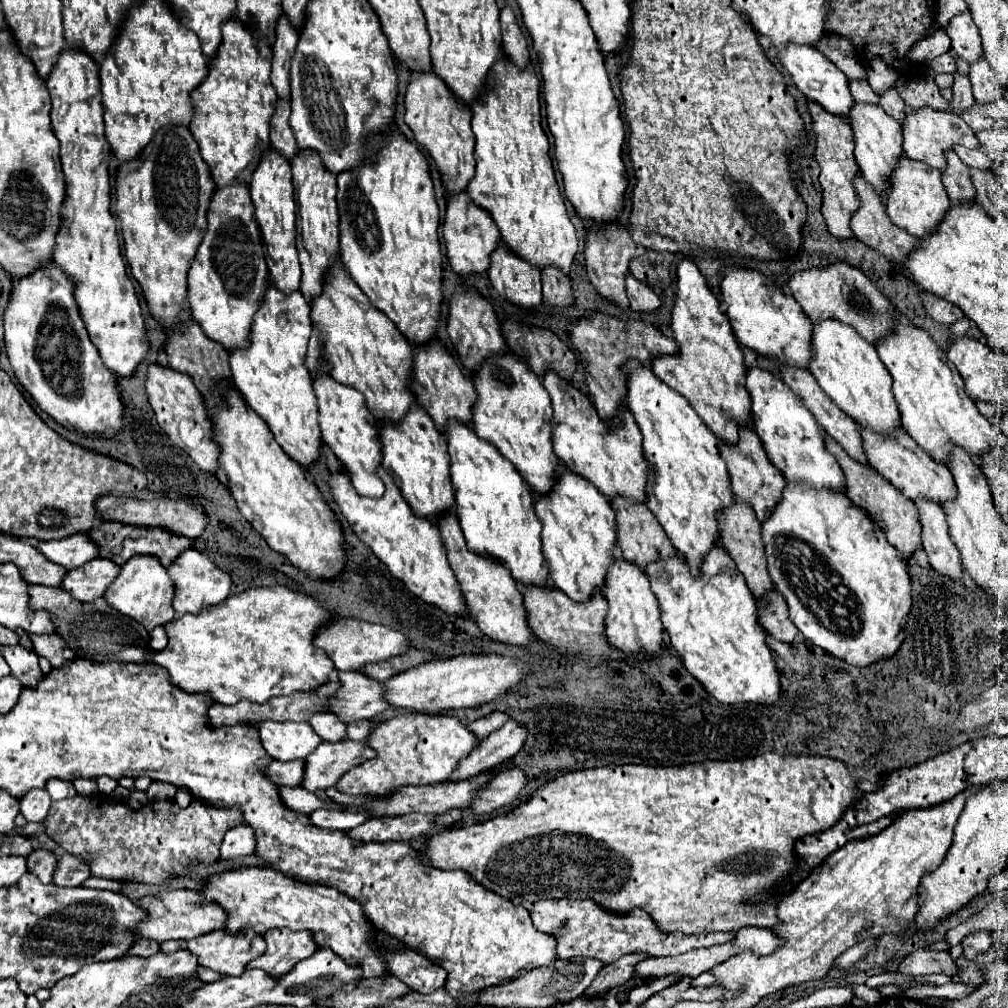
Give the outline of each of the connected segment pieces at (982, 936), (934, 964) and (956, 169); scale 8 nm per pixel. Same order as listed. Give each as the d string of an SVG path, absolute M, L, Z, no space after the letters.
M974 932L974 934L968 934L960 944L964 948L962 956L966 960L976 960L980 954L988 952L988 948L992 946L992 936L990 932Z
M918 948L898 964L898 972L904 976L928 976L936 972L958 974L958 966L952 962L946 950L936 952L928 948Z
M946 150L946 170L942 172L942 184L946 186L946 192L954 204L974 200L974 186L970 182L968 166L956 156L954 150Z

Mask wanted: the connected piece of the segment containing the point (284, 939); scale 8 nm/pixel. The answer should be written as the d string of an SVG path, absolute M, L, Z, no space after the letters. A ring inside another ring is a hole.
M274 928L264 934L268 944L266 952L252 960L248 968L262 968L270 976L286 974L298 960L304 960L316 952L314 938L306 932L292 932L286 928Z

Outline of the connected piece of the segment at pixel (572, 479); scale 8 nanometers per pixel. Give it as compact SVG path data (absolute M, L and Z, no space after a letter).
M558 462L556 482L554 488L546 494L532 494L536 516L542 522L542 552L550 568L552 582L572 600L586 600L596 588L604 586L604 574L614 558L614 544L616 544L616 522L614 522L614 510L610 508L610 502L606 496L598 492L590 482L586 482L582 476L574 474L564 462Z

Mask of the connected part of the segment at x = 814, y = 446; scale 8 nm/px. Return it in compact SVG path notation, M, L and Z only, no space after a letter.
M762 368L746 370L746 390L752 398L752 428L760 436L770 462L778 466L786 482L804 480L816 488L844 492L844 474L836 458L826 452L820 426L802 400L780 378Z

